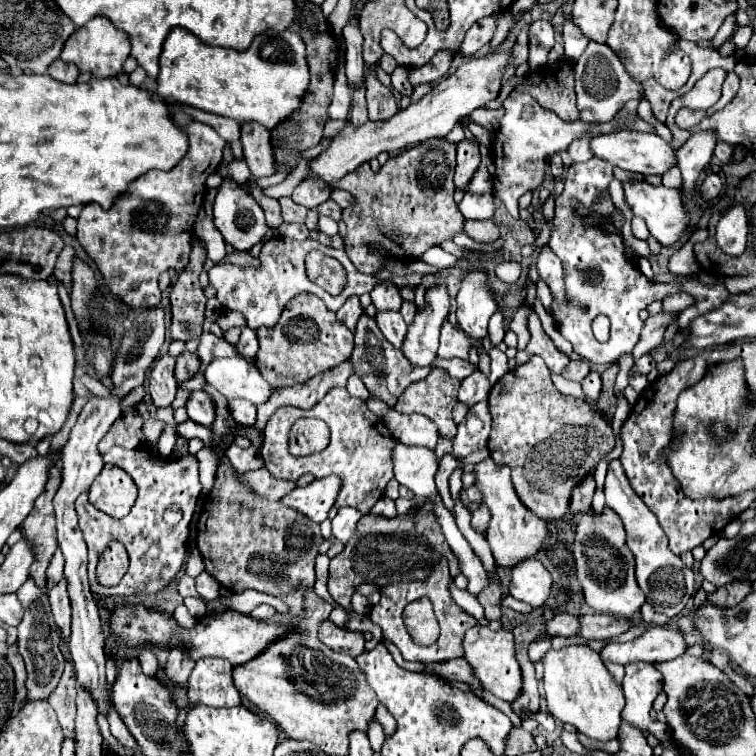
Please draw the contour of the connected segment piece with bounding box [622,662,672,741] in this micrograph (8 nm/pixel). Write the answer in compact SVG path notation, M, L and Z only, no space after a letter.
M648 662L626 664L626 677L622 685L626 695L622 719L642 731L652 733L660 741L670 741L672 735L668 733L668 725L654 723L650 717L652 703L662 691L662 673L656 669L656 665Z

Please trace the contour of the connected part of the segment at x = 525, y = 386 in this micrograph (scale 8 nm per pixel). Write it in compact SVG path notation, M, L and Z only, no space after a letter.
M530 359L524 365L508 371L490 391L490 413L492 413L492 435L490 455L494 461L502 461L512 469L512 483L526 507L542 519L558 519L566 513L570 491L586 473L594 471L602 455L612 451L614 435L610 425L594 413L584 399L562 395L550 377L550 369L542 359Z

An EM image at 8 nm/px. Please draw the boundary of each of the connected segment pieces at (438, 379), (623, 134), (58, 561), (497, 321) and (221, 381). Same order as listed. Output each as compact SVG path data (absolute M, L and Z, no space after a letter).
M436 367L432 373L412 383L398 399L394 409L398 413L422 413L438 427L440 435L452 439L456 435L456 423L452 419L452 407L458 401L458 379L438 371Z
M616 131L616 133L606 133L606 135L596 135L590 141L590 151L598 159L604 159L620 169L642 173L642 175L664 175L672 165L676 165L676 155L672 147L664 139L660 139L656 133Z
M56 549L56 555L52 555L50 559L50 565L46 569L46 587L54 587L60 579L62 579L62 551Z
M498 311L490 317L488 333L490 333L492 345L498 345L498 343L504 339L504 323L502 323L502 315L498 315Z
M244 357L214 359L206 367L204 377L226 399L248 399L254 405L262 405L270 397L270 385L264 381L258 367Z

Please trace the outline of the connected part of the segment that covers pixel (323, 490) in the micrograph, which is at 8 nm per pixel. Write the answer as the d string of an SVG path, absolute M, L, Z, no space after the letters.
M338 477L314 479L306 487L296 487L288 495L284 495L280 501L284 503L284 507L290 507L310 517L314 523L322 523L328 517L328 511L332 509L336 501L338 489L340 489Z

